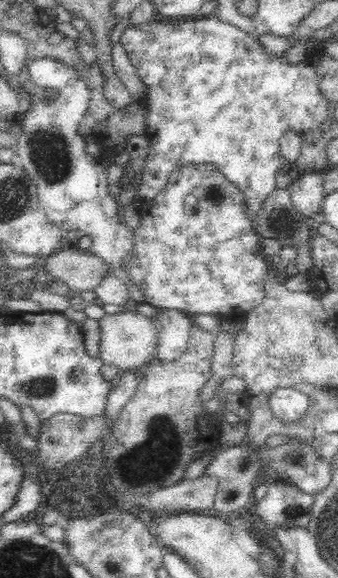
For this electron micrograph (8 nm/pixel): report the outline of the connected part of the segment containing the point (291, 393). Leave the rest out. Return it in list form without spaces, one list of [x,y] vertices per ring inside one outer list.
[[[278,388],[269,397],[269,406],[276,418],[295,423],[306,413],[309,397],[294,388]]]

